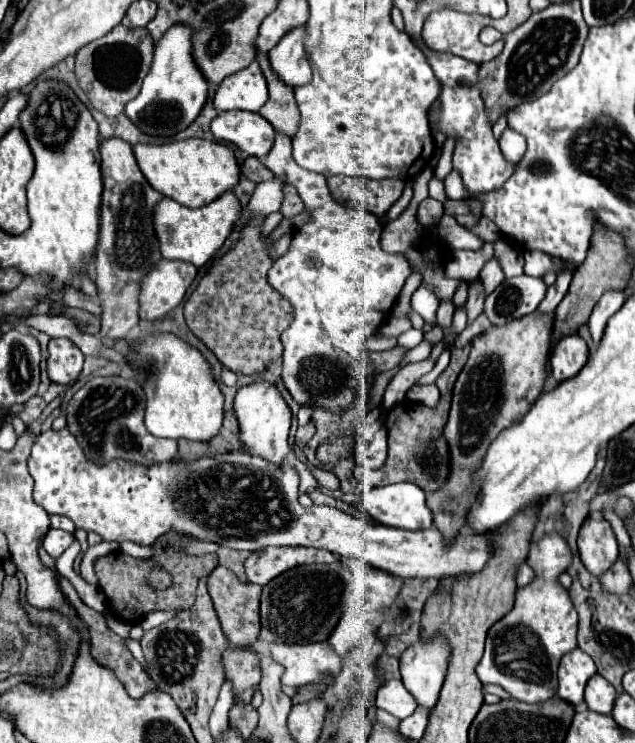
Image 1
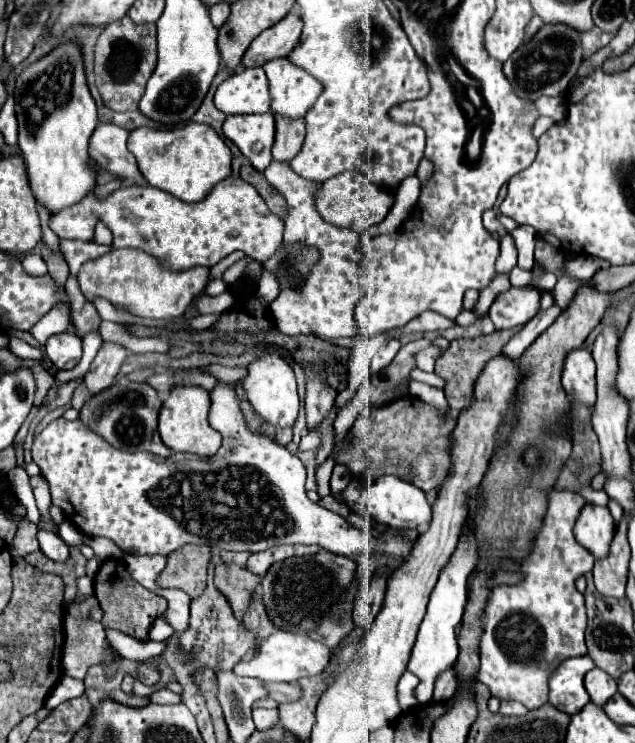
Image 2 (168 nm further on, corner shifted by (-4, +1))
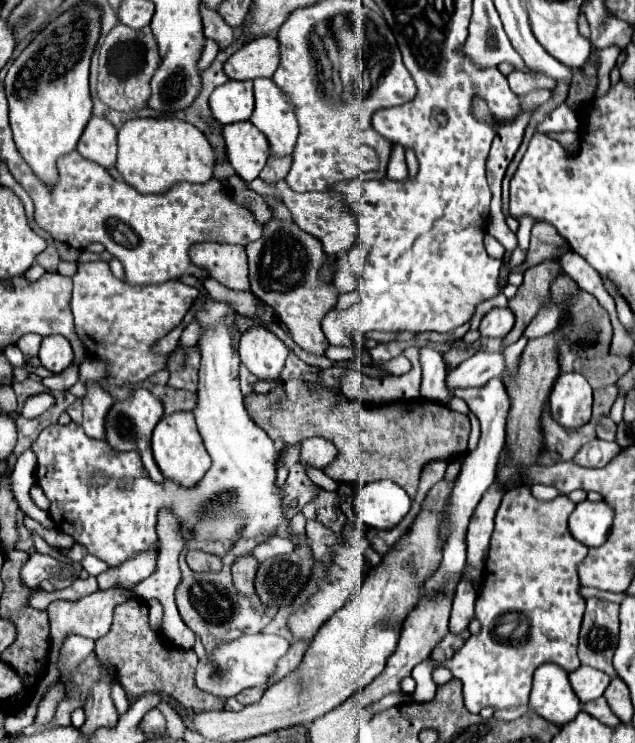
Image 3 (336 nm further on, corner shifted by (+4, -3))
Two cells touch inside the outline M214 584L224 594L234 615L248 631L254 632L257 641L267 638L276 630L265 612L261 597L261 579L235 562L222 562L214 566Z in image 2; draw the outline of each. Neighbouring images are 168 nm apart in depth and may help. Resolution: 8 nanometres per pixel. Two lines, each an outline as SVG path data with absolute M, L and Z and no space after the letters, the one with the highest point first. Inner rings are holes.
M222 562L214 566L214 584L224 594L234 615L242 620L255 589L260 588L261 579L235 562Z
M260 588L255 589L255 592L252 593L250 605L241 622L248 631L254 632L258 642L276 630L274 624L269 620L268 613L265 612Z

